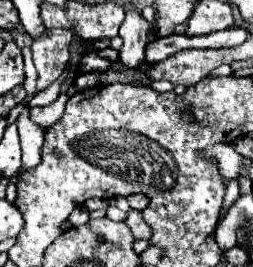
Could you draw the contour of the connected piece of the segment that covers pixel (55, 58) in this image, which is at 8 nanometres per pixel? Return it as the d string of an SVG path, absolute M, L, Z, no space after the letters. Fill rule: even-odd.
M53 28L33 42L33 62L37 68L37 88L45 90L53 84L69 62L69 42L73 40L71 30Z

